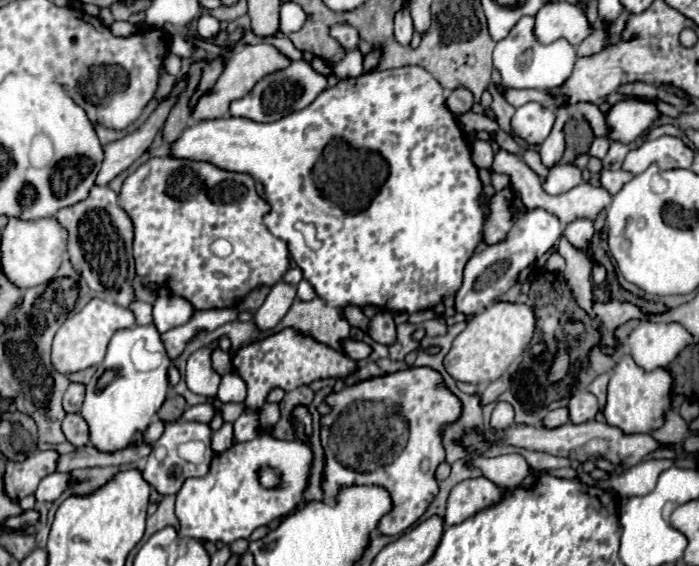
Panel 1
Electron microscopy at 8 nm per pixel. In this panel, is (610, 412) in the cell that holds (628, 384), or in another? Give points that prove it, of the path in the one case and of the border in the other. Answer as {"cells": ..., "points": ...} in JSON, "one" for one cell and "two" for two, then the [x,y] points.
{"cells":"one","points":[[624,399]]}

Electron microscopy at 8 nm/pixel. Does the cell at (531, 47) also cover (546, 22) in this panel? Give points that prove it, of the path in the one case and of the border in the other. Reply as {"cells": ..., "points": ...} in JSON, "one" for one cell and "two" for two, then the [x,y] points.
{"cells":"two","points":[[535,16],[534,33],[542,43],[550,44],[564,38],[570,45],[576,47]]}

